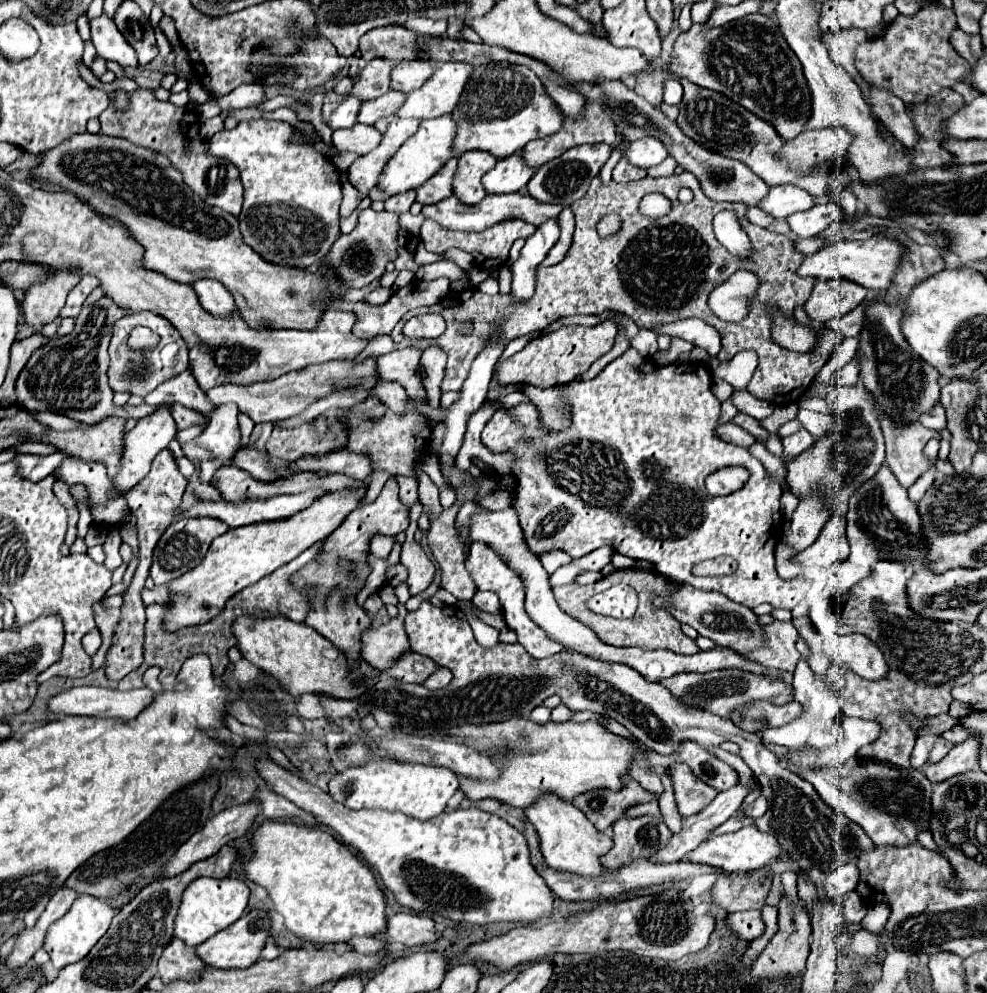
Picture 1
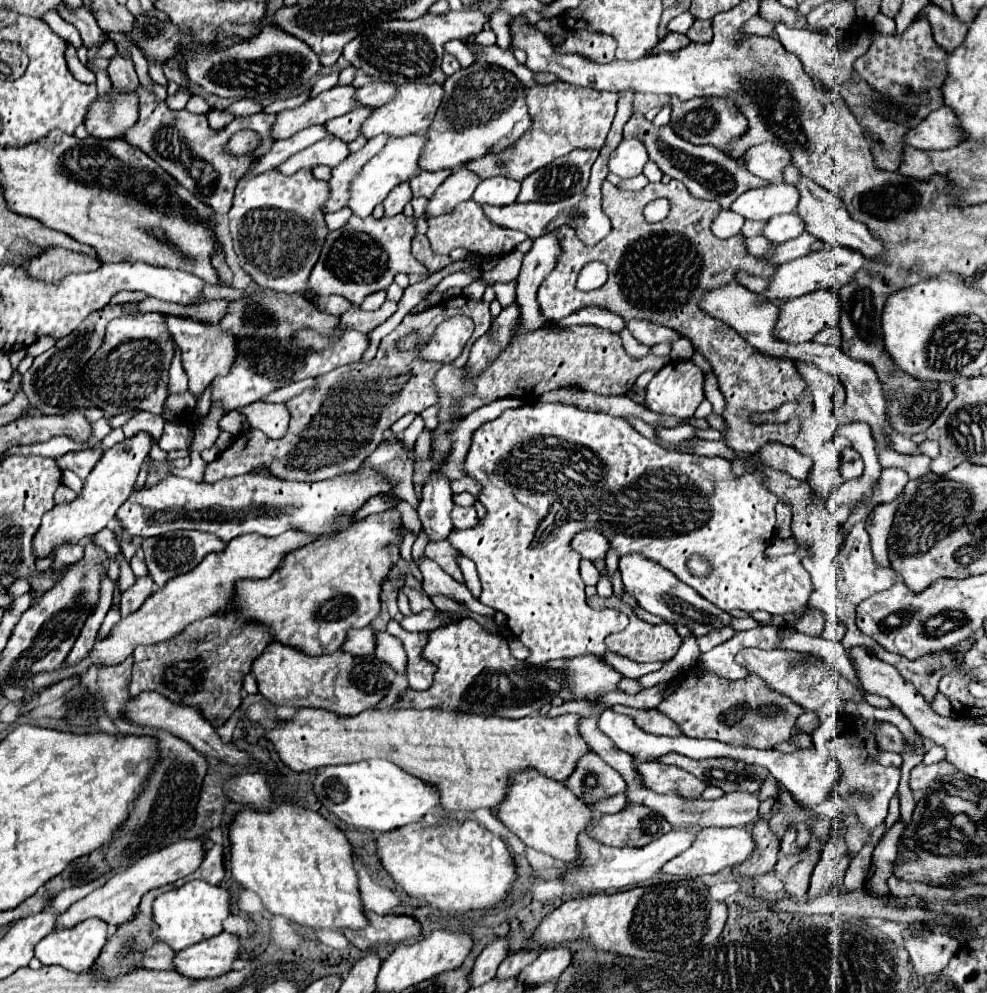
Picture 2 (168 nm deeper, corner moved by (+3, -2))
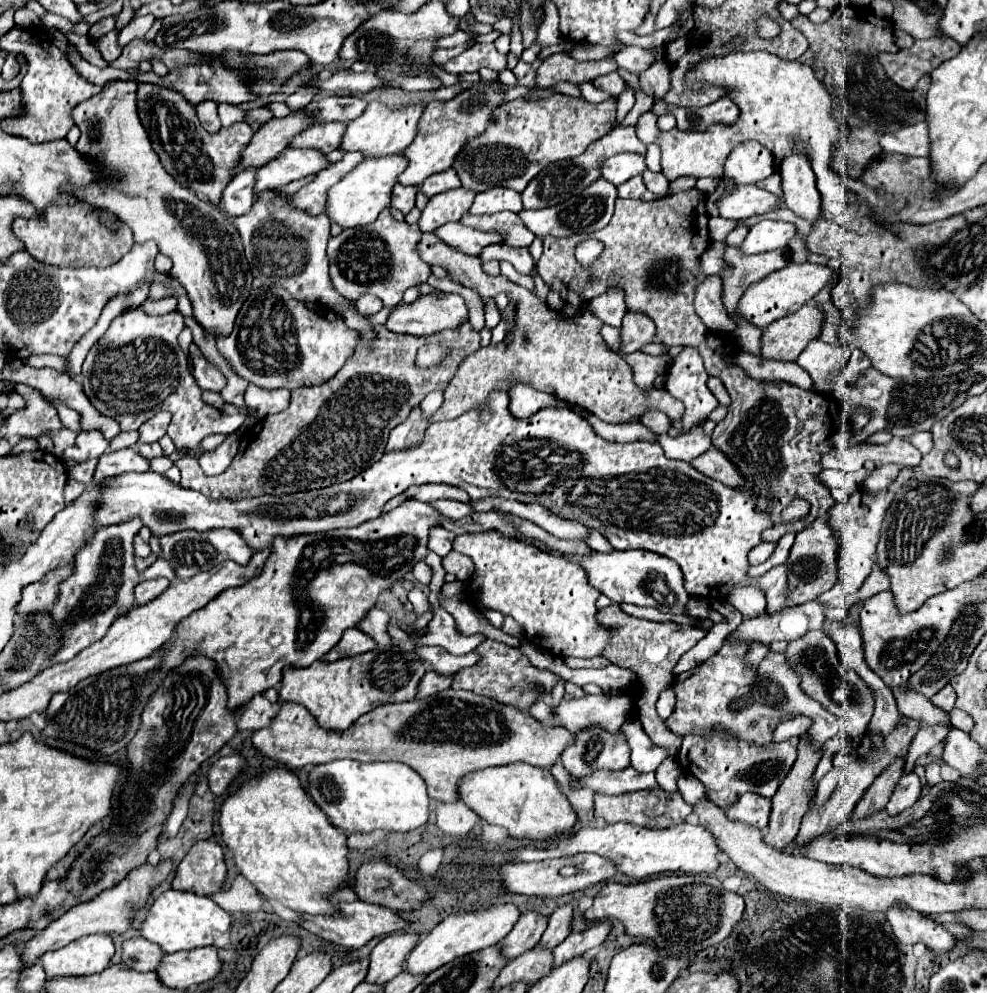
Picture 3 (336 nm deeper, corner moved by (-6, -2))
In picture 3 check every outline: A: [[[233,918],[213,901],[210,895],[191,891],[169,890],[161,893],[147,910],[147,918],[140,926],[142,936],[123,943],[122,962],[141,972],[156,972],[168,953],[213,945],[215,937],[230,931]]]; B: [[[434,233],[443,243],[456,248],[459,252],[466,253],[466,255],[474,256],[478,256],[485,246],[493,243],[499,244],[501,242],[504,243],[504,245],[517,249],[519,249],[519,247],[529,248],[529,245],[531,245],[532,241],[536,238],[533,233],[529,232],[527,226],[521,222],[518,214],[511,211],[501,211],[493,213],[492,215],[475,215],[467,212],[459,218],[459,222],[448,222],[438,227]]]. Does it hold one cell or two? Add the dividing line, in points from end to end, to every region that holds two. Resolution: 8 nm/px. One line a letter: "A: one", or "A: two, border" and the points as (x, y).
A: two, border (142, 935), (144, 938), (157, 944), (166, 953)
B: two, border (459, 222), (482, 231), (497, 233), (501, 237), (501, 241)

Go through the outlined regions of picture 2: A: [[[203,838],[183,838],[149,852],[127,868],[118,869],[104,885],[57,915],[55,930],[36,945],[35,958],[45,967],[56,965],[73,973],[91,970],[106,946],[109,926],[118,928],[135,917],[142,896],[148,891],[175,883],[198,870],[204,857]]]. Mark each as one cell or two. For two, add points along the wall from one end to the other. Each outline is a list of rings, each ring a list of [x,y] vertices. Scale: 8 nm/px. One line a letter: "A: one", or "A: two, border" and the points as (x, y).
A: two, border (108, 926), (100, 918), (92, 917), (82, 920), (69, 928), (55, 930)

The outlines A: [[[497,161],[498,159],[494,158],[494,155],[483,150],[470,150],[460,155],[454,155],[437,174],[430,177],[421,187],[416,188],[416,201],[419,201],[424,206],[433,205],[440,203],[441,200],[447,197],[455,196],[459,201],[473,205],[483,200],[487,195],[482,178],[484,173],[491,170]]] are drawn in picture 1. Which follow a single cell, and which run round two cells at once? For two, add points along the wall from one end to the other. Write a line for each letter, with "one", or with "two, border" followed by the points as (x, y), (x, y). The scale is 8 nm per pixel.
A: two, border (457, 155), (457, 168), (452, 180), (453, 195)

